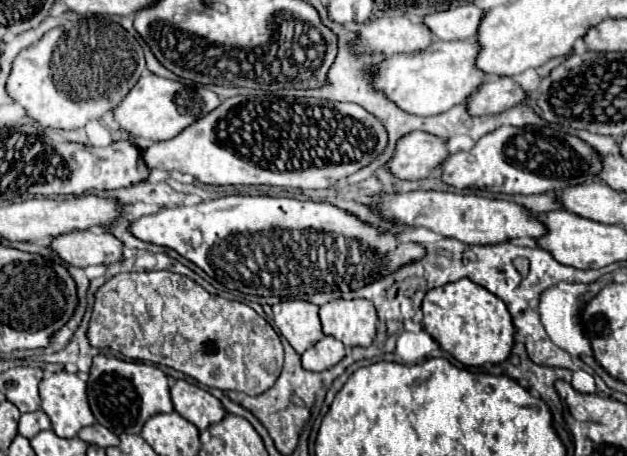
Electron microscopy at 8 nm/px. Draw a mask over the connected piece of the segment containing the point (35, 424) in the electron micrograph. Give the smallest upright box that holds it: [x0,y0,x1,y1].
[18,410,52,438]

